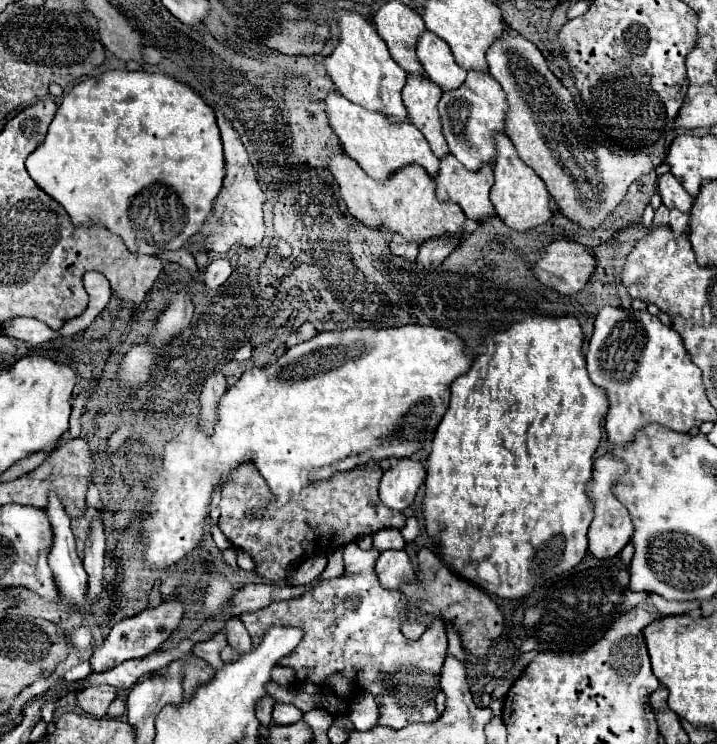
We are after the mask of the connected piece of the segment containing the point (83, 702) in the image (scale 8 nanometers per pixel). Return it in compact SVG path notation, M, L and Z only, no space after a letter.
M91 686L77 694L77 704L95 718L105 718L109 704L117 698L117 688L113 686Z

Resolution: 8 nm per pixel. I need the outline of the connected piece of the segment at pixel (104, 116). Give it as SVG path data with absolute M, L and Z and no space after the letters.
M127 70L103 72L101 76L93 76L93 78L87 78L79 84L75 84L63 96L63 102L59 104L53 122L49 124L49 132L45 136L45 142L27 158L25 166L27 166L29 176L37 182L37 186L43 192L47 192L51 198L55 198L67 210L73 224L85 224L89 220L95 220L101 226L109 228L111 232L119 234L125 240L129 250L139 252L139 254L149 254L149 256L153 256L155 252L161 252L161 250L179 250L189 240L189 236L193 236L201 230L205 218L211 212L213 200L217 198L217 194L223 186L223 178L225 178L223 146L221 146L221 136L219 136L219 128L215 122L213 108L189 84L179 82L169 74L127 72Z

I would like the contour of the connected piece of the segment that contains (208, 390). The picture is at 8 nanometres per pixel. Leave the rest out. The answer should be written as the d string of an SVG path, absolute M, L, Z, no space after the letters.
M211 374L205 382L205 388L201 392L201 418L205 418L207 422L213 422L215 420L215 404L219 400L219 396L227 390L227 380L223 374Z

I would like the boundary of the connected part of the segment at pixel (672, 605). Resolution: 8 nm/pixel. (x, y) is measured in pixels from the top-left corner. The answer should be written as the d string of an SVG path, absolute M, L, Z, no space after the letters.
M650 594L649 597L656 609L664 615L682 614L700 608L700 602L697 600L690 602L667 601L658 594Z

